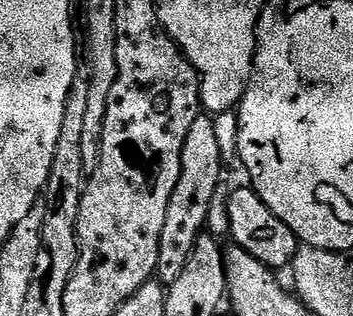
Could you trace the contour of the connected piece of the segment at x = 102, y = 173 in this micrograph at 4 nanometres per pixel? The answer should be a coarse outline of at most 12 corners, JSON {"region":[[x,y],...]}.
{"region":[[163,30],[116,36],[80,266],[159,248],[192,98]]}

